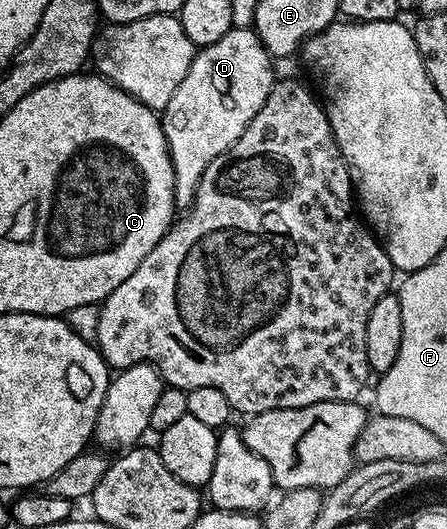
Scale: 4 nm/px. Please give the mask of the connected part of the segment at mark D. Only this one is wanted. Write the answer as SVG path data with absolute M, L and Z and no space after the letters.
M241 25L231 27L228 33L224 33L224 37L220 37L220 41L201 48L195 54L184 81L176 85L176 93L172 93L172 101L168 101L168 105L160 113L164 137L168 141L172 161L175 208L186 209L193 204L194 195L200 185L200 177L204 177L204 169L208 169L208 165L216 161L220 153L236 145L236 141L242 136L252 117L260 113L268 93L276 82L274 67L270 63L273 63L272 56L266 52L266 47L257 33L249 26L241 27Z

